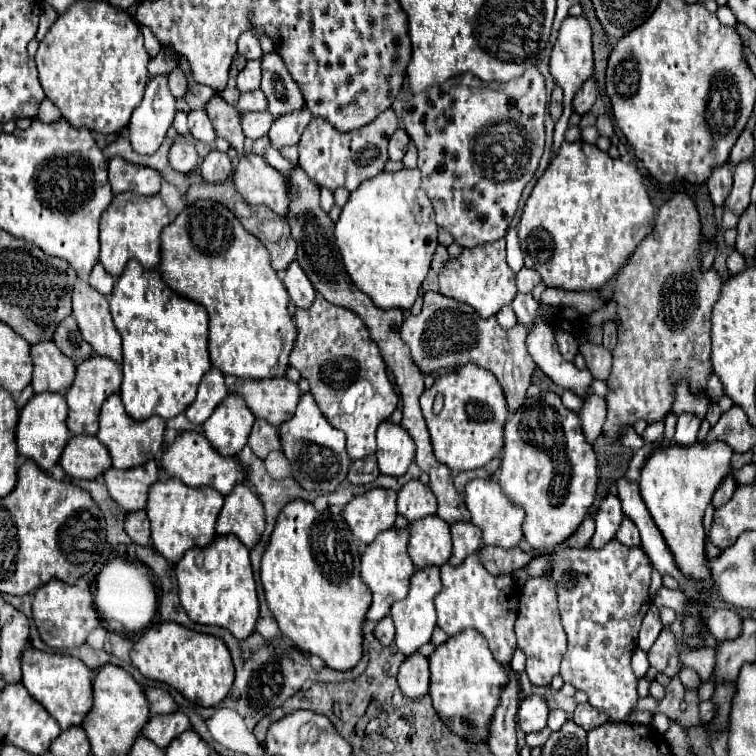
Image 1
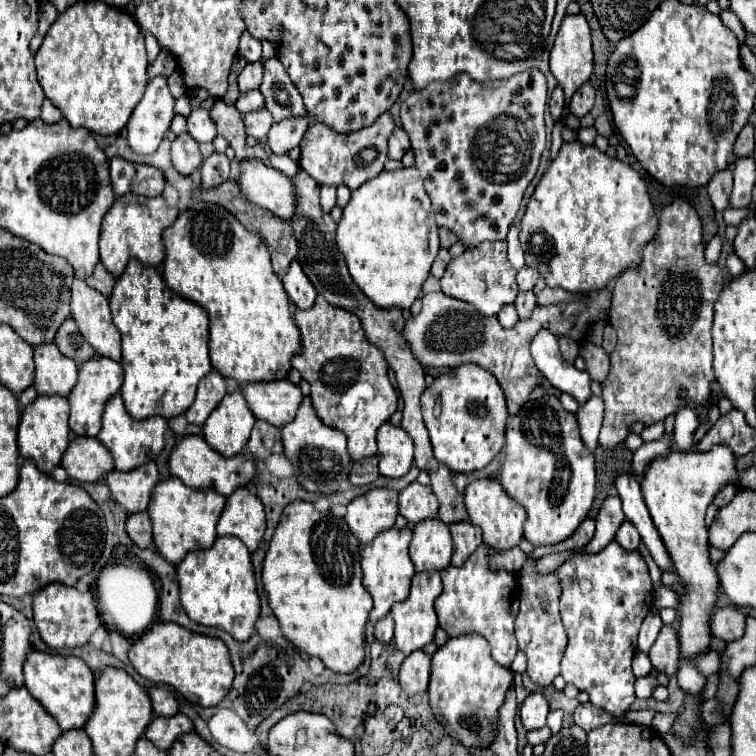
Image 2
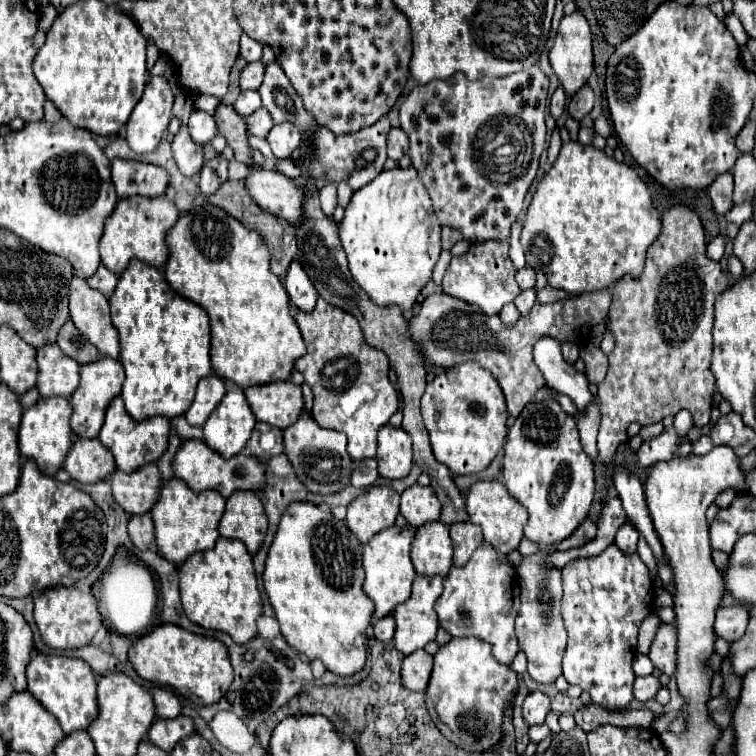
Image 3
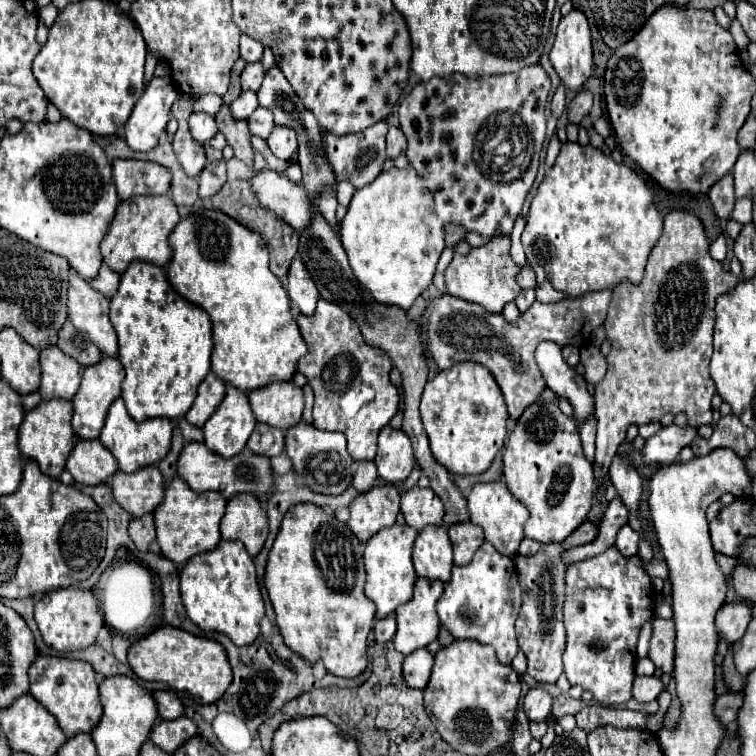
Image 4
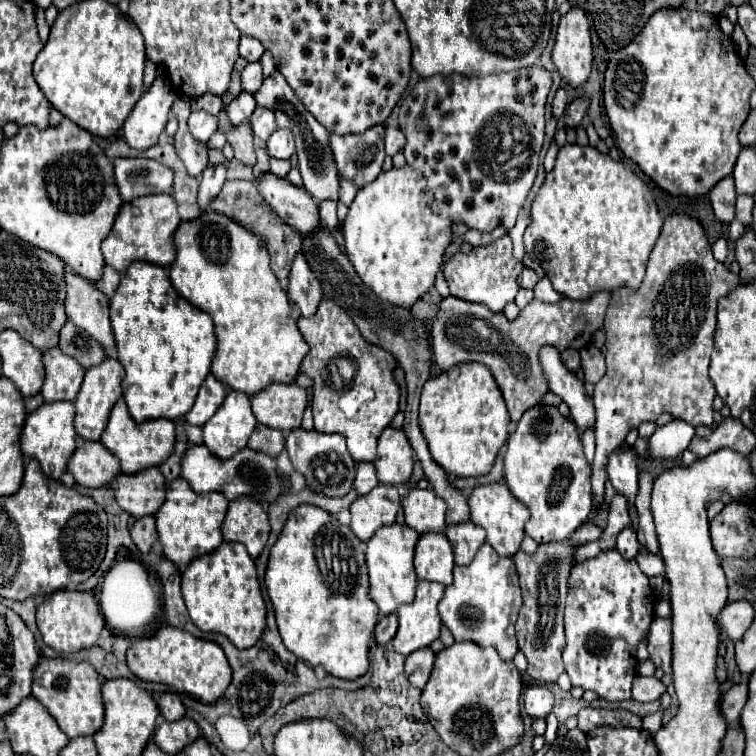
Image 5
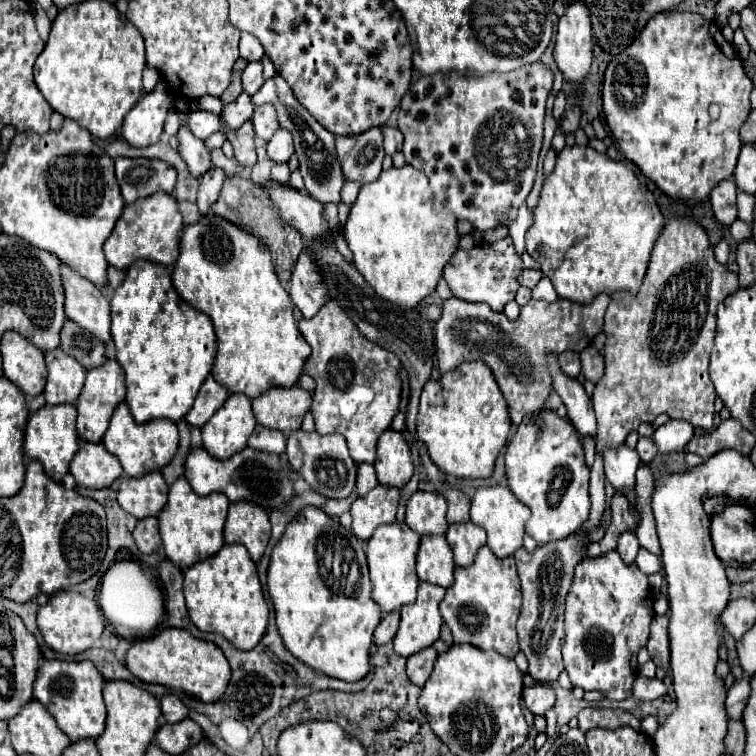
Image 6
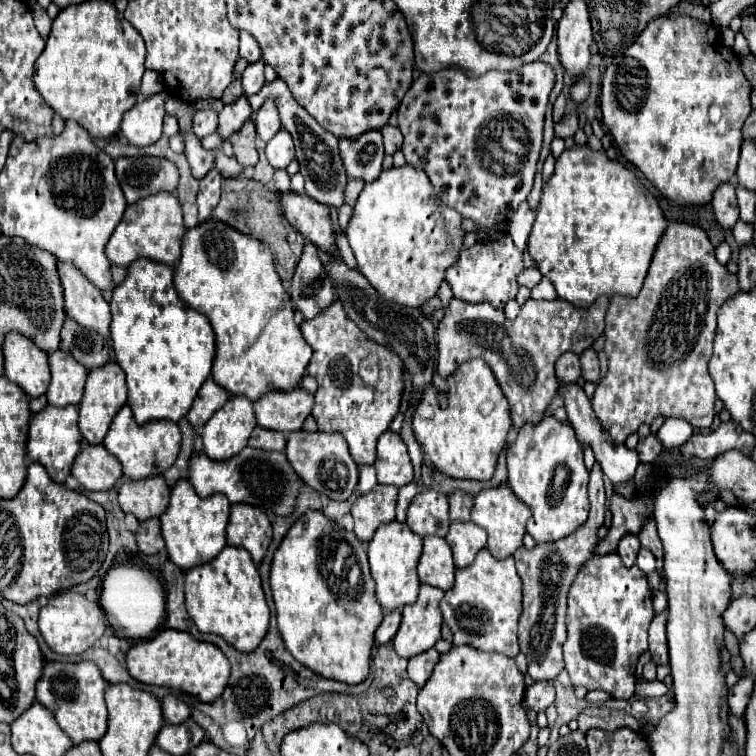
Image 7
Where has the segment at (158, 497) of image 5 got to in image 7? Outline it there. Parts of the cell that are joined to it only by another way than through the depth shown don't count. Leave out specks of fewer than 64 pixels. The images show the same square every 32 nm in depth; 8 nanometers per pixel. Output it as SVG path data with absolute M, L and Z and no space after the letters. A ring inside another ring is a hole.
M160 476L140 482L122 482L118 502L124 512L134 514L140 522L158 518L170 502L170 488Z

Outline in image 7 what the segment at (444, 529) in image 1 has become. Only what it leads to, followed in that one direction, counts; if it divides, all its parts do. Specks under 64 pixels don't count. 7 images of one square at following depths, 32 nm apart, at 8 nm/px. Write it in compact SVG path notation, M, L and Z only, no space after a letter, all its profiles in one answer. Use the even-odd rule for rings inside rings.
M426 536L424 538L424 552L418 564L418 576L422 584L436 586L440 590L448 590L454 584L454 562L452 550L448 548L446 540L440 536Z

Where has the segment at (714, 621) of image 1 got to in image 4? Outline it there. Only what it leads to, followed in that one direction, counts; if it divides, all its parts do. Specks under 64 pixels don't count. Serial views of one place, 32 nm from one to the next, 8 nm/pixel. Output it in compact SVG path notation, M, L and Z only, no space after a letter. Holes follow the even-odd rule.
M732 602L720 608L716 616L716 628L726 642L734 644L744 636L750 620L752 620L752 608L744 602Z

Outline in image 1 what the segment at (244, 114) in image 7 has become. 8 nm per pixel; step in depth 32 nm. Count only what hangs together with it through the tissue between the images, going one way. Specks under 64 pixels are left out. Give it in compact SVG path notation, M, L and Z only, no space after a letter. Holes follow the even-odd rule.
M252 90L252 92L244 92L238 100L238 106L236 106L240 112L252 112L252 110L266 110L268 104L266 104L266 96L264 92L260 90Z

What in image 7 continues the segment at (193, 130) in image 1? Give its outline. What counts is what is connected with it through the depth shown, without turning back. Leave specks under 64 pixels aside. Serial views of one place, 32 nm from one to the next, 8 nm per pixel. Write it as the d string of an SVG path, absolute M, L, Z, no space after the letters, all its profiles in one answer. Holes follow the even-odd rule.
M206 108L206 110L198 110L194 116L194 134L198 138L204 138L212 132L216 132L218 128L218 112Z

